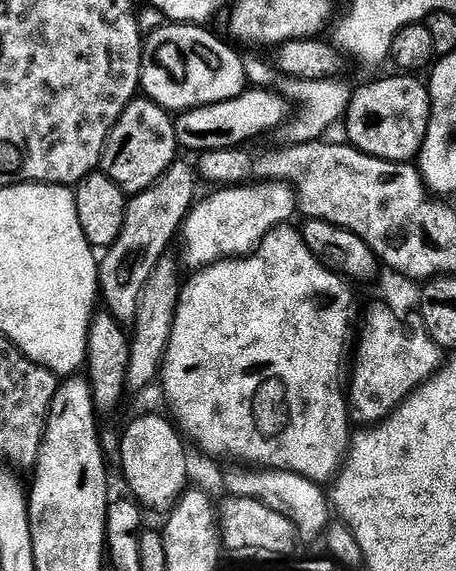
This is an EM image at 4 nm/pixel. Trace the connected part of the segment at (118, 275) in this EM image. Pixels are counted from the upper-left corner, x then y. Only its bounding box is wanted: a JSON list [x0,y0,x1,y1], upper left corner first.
[98,160,200,320]

